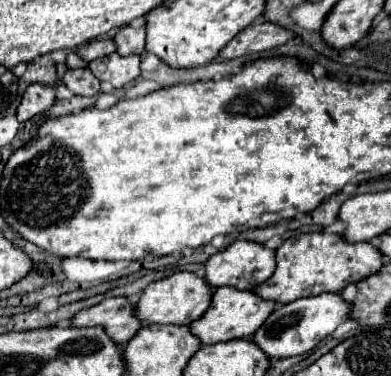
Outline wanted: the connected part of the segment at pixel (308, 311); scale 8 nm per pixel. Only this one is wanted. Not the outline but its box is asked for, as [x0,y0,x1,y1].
[252,293,348,359]

